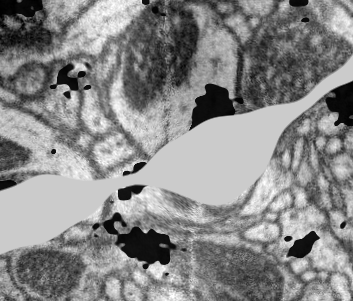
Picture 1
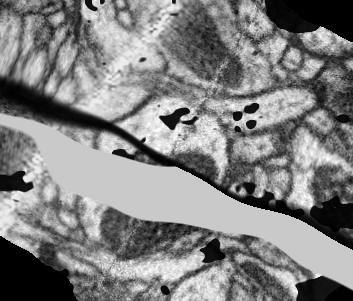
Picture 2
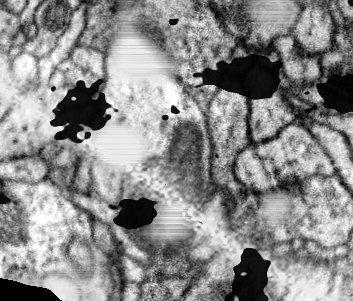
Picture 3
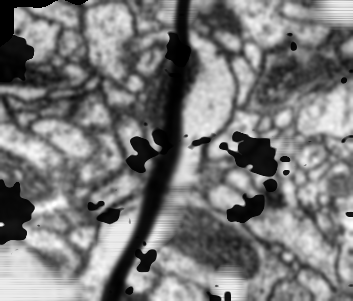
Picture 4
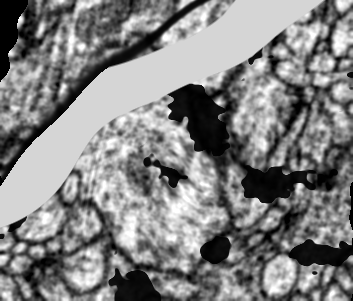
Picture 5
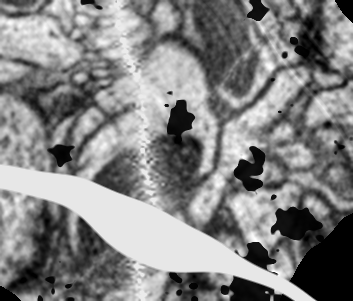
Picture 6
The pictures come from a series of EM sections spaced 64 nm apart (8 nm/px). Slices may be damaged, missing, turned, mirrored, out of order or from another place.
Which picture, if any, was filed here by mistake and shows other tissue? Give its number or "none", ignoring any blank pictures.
5

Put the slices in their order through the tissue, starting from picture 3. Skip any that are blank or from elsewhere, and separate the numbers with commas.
3, 6, 4, 2, 1

